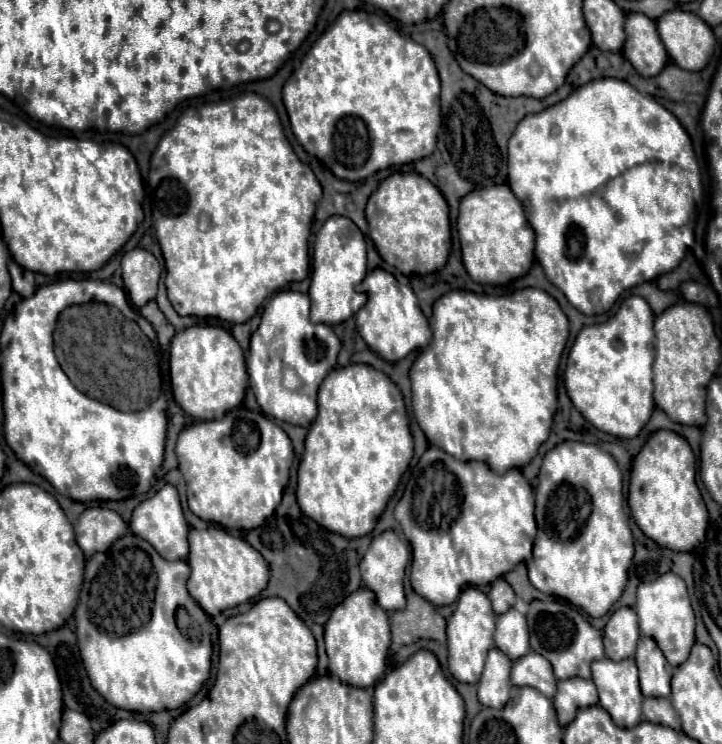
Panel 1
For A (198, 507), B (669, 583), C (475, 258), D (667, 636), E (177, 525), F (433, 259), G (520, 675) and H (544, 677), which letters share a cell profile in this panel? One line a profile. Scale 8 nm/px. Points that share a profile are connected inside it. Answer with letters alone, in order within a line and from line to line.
A
B D
C
E
F
G H

